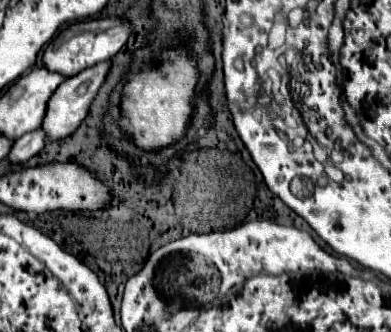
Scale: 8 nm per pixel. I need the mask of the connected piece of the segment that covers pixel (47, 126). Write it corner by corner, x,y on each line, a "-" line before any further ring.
102,61
98,65
92,65
90,69
84,69
82,73
78,73
74,77
68,77
68,81
64,81
58,87
58,91
54,91
54,95
48,101
48,111
46,111
46,117
44,117
44,123
42,123
42,129
48,133
48,137
52,141
64,139
80,127
80,123
86,119
86,115
90,111
90,105
96,99
110,67
112,67
112,61

